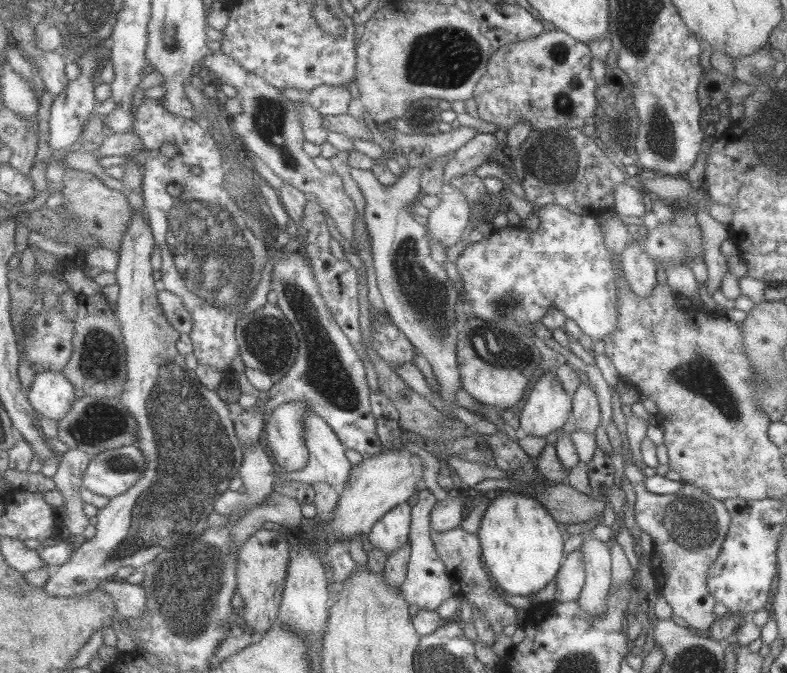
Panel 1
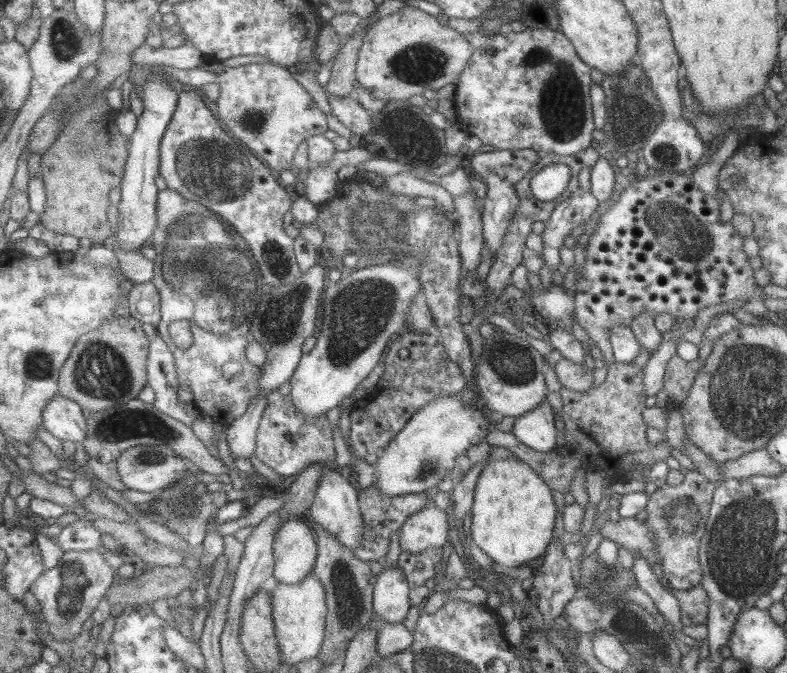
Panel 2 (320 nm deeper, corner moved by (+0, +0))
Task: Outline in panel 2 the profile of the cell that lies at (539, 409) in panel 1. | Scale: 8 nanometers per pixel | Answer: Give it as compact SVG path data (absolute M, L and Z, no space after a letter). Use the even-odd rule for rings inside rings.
M544 402L515 418L511 433L531 454L544 453L555 447L557 430L553 410Z

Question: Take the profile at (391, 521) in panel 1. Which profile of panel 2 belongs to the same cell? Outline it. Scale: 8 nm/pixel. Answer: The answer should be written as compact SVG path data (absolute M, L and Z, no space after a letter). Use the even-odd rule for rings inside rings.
M383 564L383 570L376 576L374 591L374 612L385 622L402 622L409 610L408 585L405 581L404 571L396 564L394 568L388 568Z

